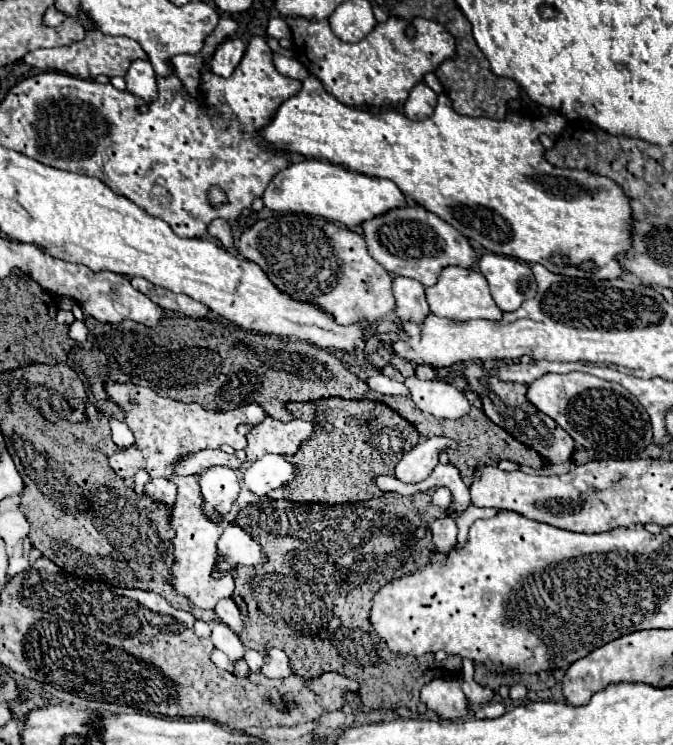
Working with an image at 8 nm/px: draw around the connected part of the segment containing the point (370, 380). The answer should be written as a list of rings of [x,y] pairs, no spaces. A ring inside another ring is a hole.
[[[375,372],[375,374],[367,376],[365,382],[367,382],[369,388],[373,388],[373,390],[377,390],[381,394],[409,394],[405,384],[401,384],[397,380],[391,380],[391,378],[383,376],[381,372]]]

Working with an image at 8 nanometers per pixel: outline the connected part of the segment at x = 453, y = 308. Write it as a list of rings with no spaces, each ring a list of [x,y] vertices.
[[[447,266],[441,274],[435,286],[425,290],[429,308],[435,316],[445,316],[451,320],[473,320],[473,318],[485,318],[497,322],[503,318],[503,312],[499,306],[495,306],[495,300],[491,298],[487,278],[479,274],[475,268],[459,268],[459,266]]]

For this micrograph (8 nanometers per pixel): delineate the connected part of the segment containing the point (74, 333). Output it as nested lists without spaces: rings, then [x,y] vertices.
[[[73,322],[69,326],[69,336],[75,340],[75,342],[85,342],[87,340],[87,326],[83,322]]]

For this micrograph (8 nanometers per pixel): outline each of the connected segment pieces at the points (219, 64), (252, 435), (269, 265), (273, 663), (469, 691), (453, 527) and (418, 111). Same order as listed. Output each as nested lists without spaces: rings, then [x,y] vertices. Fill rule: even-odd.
[[[237,38],[233,40],[225,40],[223,44],[217,46],[215,54],[213,54],[213,60],[211,60],[211,70],[217,74],[217,76],[223,76],[223,78],[229,78],[233,74],[233,70],[237,68],[237,64],[241,62],[245,54],[245,44]]]
[[[265,418],[255,430],[247,434],[247,460],[255,462],[269,452],[277,454],[297,454],[301,444],[315,436],[315,428],[307,420],[279,422],[275,418]]]
[[[277,214],[259,220],[241,234],[237,250],[245,260],[259,264],[279,292],[291,294],[291,298],[299,302],[315,302],[321,310],[327,310],[327,314],[331,314],[341,326],[347,326],[351,322],[377,322],[395,310],[391,276],[369,256],[365,238],[323,218],[315,218],[309,214]]]
[[[267,648],[263,650],[265,662],[263,662],[263,674],[267,678],[287,678],[291,674],[291,666],[287,660],[287,654],[279,648]]]
[[[463,660],[463,676],[461,676],[461,688],[467,696],[467,700],[473,704],[473,706],[483,706],[483,704],[489,704],[489,702],[495,700],[499,694],[491,688],[485,688],[485,686],[479,686],[475,680],[473,680],[473,662],[471,660]]]
[[[451,516],[439,518],[431,524],[431,532],[433,532],[433,542],[437,546],[437,550],[441,554],[449,554],[451,548],[457,542],[457,524]]]
[[[421,82],[411,90],[405,102],[405,116],[411,120],[427,120],[433,114],[435,106],[437,106],[437,94],[425,82]]]

